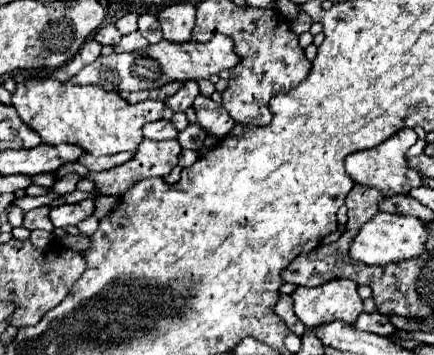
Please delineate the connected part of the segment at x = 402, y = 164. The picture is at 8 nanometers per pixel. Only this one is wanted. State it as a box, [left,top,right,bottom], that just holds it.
[346,130,418,196]

